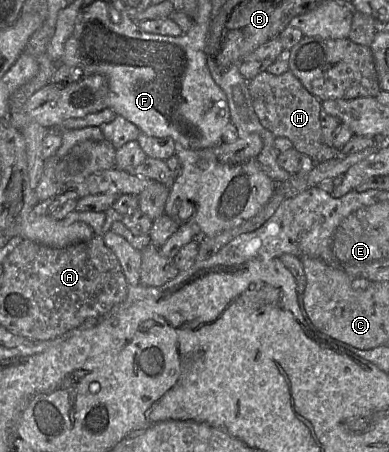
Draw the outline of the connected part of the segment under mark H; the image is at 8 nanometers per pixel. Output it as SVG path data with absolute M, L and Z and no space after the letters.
M289 70L281 75L272 75L263 71L246 83L246 101L250 99L251 107L260 124L270 131L274 137L290 140L292 147L300 154L310 157L315 164L337 155L335 148L326 148L322 143L320 125L321 101L309 93L302 83Z

